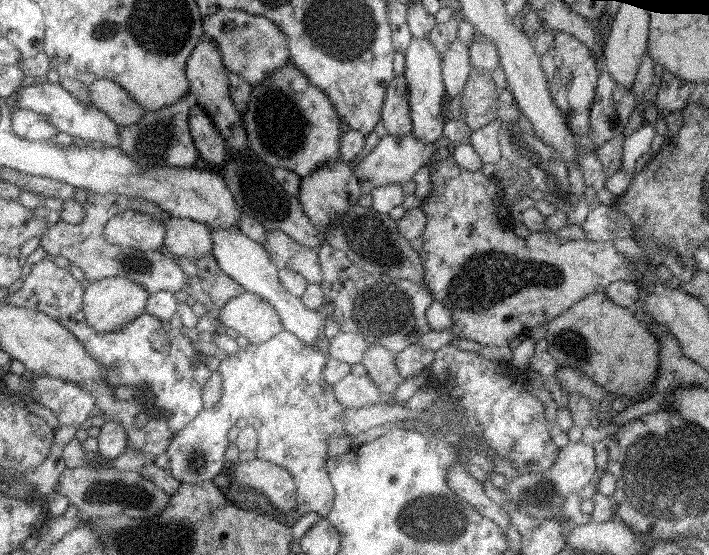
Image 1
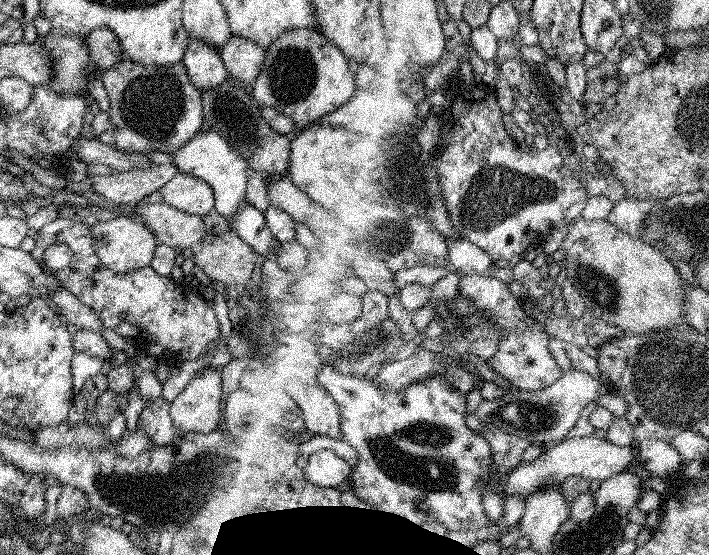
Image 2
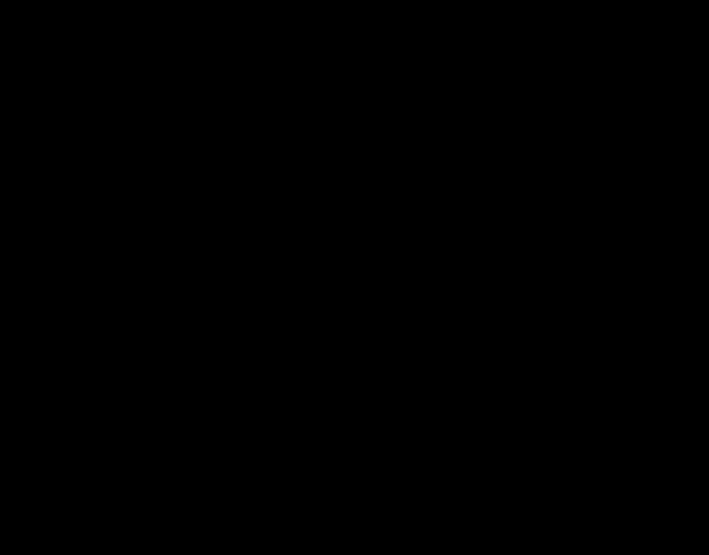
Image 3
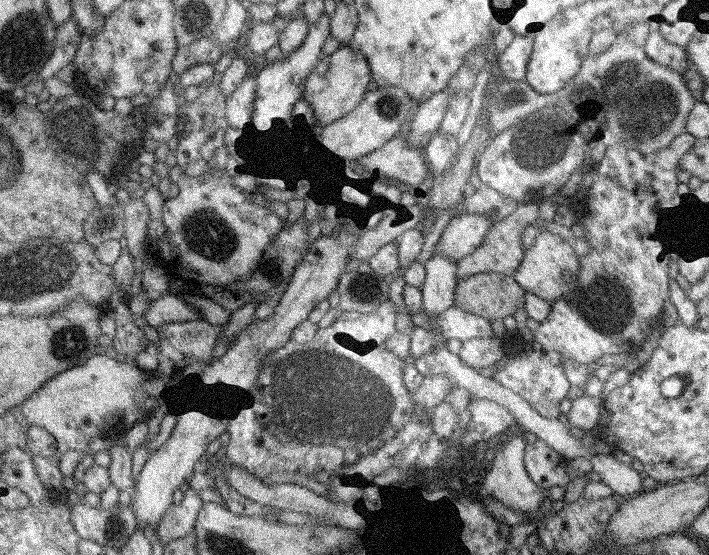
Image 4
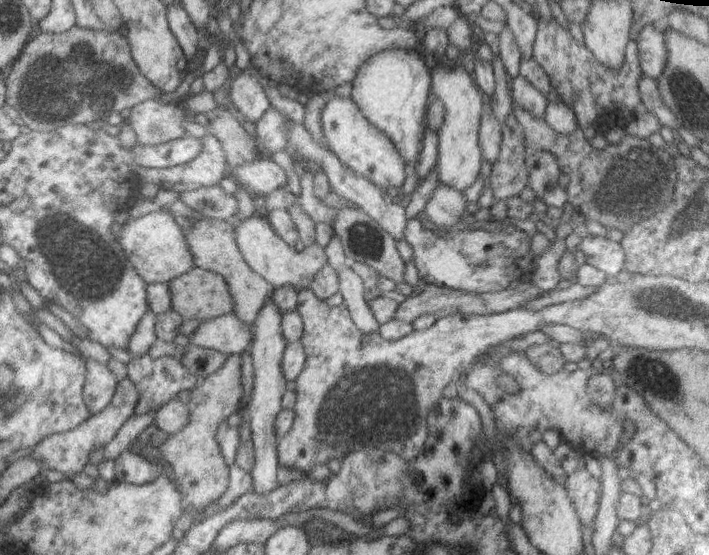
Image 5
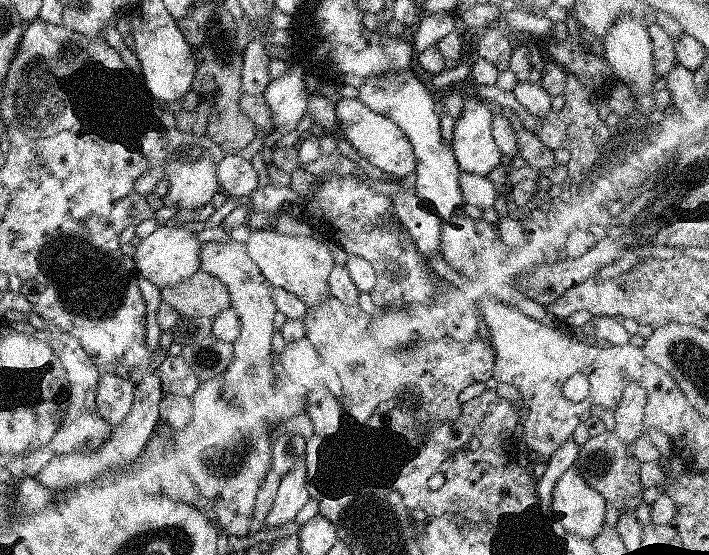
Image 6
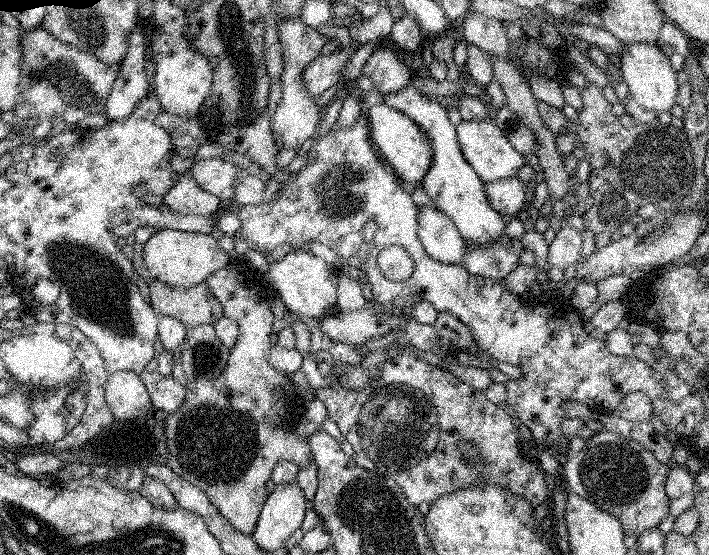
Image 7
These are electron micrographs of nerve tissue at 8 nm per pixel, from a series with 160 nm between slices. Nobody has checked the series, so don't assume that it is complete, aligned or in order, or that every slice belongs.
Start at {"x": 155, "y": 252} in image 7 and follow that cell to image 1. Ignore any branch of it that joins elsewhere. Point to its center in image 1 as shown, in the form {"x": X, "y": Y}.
{"x": 110, "y": 304}

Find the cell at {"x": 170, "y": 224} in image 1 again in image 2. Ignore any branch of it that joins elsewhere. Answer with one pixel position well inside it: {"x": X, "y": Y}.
{"x": 188, "y": 194}

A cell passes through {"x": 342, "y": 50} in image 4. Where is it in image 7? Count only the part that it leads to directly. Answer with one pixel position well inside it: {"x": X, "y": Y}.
{"x": 451, "y": 182}

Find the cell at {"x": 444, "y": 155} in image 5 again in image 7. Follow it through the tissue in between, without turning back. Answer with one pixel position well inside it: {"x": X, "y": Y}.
{"x": 490, "y": 153}

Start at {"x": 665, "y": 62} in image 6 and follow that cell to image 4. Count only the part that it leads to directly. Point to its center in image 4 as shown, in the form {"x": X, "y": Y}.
{"x": 130, "y": 56}

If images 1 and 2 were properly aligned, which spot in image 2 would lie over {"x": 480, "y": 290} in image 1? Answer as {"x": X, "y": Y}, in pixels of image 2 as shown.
{"x": 486, "y": 212}

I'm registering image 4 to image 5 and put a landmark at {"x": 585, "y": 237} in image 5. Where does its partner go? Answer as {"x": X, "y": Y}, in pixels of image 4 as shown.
{"x": 118, "y": 205}

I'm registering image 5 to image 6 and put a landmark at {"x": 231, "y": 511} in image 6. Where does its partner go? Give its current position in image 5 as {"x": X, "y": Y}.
{"x": 194, "y": 512}

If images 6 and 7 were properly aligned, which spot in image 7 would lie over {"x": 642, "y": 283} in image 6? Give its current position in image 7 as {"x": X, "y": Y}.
{"x": 641, "y": 285}

